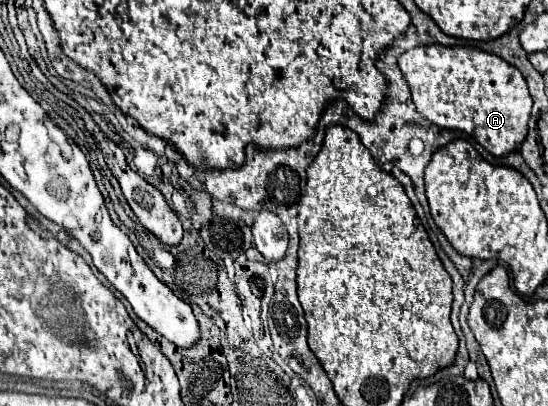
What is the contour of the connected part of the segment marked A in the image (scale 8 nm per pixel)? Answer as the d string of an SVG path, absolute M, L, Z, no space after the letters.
M420 45L398 57L416 109L434 125L472 135L494 157L508 155L526 139L532 97L522 73L502 57L476 47Z

